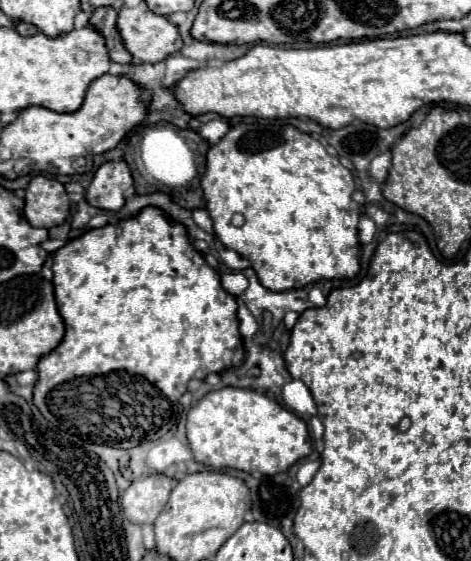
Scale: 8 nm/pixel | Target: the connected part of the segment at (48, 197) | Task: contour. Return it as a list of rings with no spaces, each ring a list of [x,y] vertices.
[[[37,175],[31,179],[25,191],[25,219],[33,227],[51,229],[55,225],[65,223],[71,211],[71,203],[65,187],[57,179],[47,179]]]

